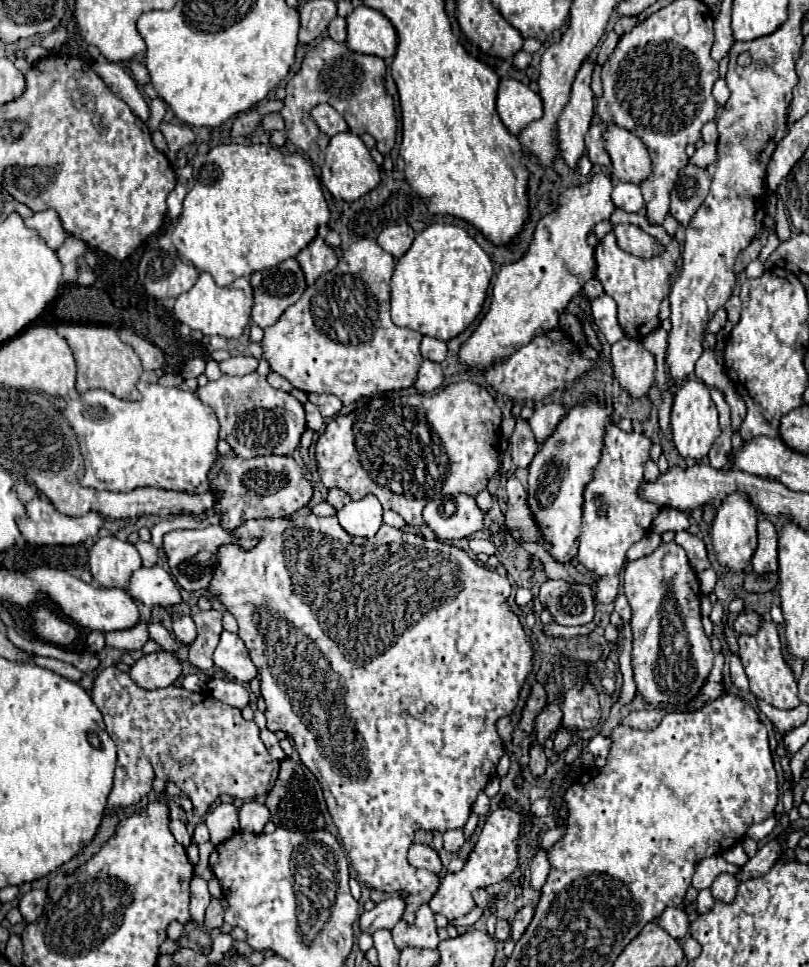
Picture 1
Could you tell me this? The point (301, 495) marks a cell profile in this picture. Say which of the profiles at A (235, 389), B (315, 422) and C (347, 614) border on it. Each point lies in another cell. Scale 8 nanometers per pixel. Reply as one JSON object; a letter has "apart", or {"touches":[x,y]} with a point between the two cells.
{"A":{"touches":[260,455]},"B":"apart","C":{"touches":[262,518]}}

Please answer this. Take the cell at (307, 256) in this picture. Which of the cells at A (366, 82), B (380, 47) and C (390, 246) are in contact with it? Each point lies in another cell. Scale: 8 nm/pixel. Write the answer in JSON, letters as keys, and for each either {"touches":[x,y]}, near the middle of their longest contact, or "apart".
{"A":"apart","B":"apart","C":"apart"}

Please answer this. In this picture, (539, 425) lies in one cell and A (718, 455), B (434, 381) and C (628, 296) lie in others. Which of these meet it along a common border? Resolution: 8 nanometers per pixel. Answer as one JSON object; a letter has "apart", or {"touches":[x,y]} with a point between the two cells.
{"A":"apart","B":"apart","C":"apart"}

